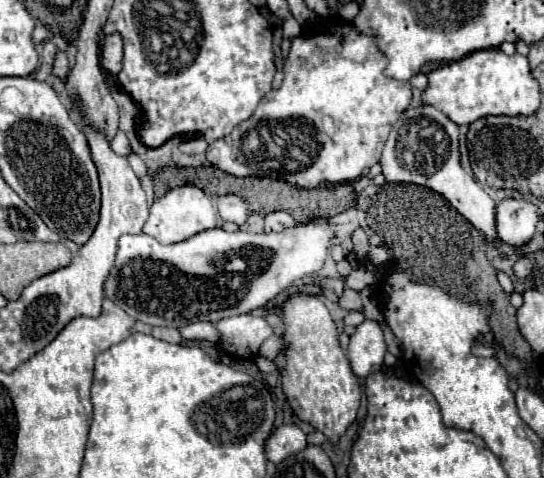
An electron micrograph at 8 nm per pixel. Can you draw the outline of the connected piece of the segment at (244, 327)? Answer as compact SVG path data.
M252 314L230 316L220 320L216 326L222 334L220 346L238 358L256 358L260 344L272 334L270 324L264 318Z

